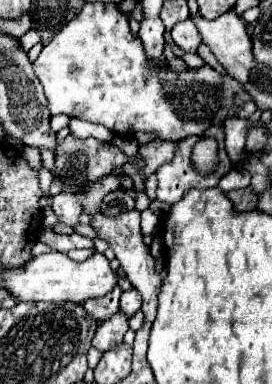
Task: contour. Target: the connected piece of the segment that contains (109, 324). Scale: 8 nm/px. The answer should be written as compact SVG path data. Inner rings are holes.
M116 313L114 317L110 317L98 325L98 331L96 331L92 343L96 349L108 351L122 343L126 331L128 331L128 317L124 313Z

